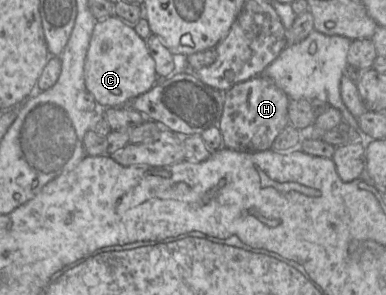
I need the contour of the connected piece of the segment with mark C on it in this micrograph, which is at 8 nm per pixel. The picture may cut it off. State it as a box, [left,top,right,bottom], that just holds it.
[84,16,159,109]

